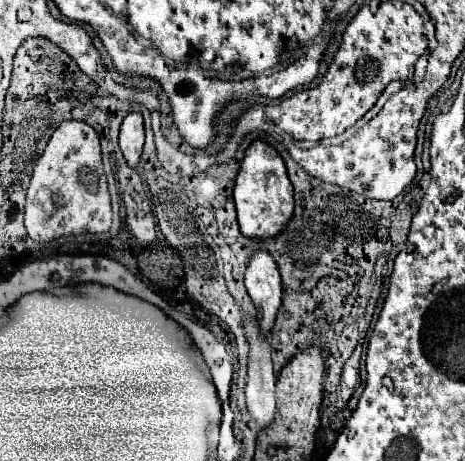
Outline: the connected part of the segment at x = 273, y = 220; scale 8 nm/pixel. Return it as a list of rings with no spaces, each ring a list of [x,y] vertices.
[[[254,141],[242,159],[236,187],[234,187],[234,201],[238,211],[240,233],[250,239],[270,239],[282,233],[282,229],[290,223],[294,215],[294,195],[292,183],[286,173],[286,165],[282,157],[264,141]]]

